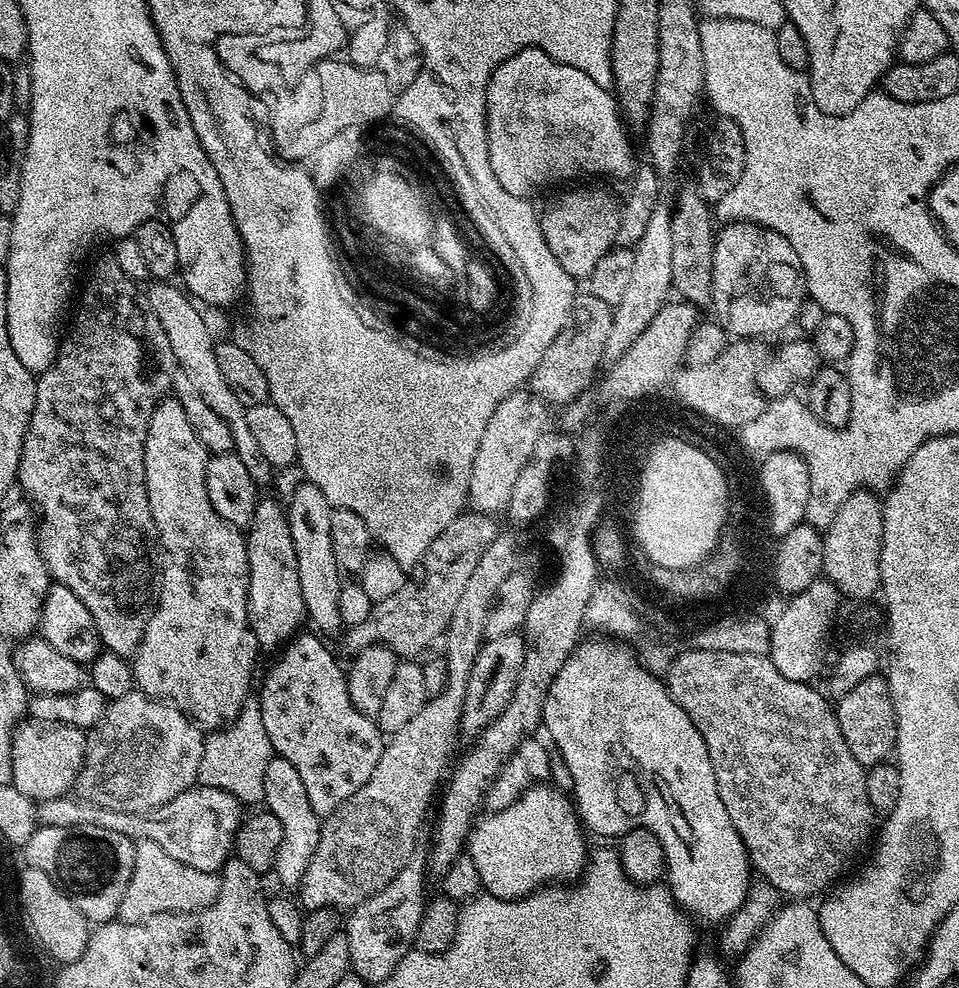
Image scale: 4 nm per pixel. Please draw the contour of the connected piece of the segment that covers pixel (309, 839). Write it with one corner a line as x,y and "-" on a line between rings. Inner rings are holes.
273,755
270,766
266,766
263,803
267,811
272,812
278,822
282,822
282,846
278,846
274,876
286,887
299,889
300,880
306,874
306,866
310,866
310,858
314,858
322,820
316,815
314,806
310,806
310,798
306,798
306,786
302,786
302,777
299,776
298,770
294,770
290,762
278,755

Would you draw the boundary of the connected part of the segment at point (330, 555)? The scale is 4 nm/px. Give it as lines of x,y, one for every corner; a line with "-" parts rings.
300,482
293,490
292,497
286,500
290,538
294,542
294,558
298,558
298,582
302,582
302,602
306,602
307,619
317,628
313,629
325,637
341,631
342,614
338,614
338,598
342,595
342,586
345,583
342,570
334,558
334,546
330,546
332,510
332,504
326,502
326,494
322,494
318,486
307,482

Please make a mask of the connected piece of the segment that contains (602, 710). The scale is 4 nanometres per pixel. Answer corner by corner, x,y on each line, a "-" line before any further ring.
588,638
581,639
580,643
577,644
576,648
570,654
570,658
566,662
566,666
562,666
562,670
558,670
558,678
554,678
554,686
550,688
550,694
546,700
546,706
544,707
544,718
542,721
543,727
546,729
548,727
548,732
552,735
551,743
554,745
556,743
556,748
560,751
561,756
564,758
565,764
568,766
568,776
572,779
572,792
571,795
574,797
574,807
579,815
581,825
589,833
592,832
596,836
608,836
613,832
616,838
624,836
630,830
635,828
645,828
650,830
650,834
654,834
654,838
658,838
658,842
662,842
662,850
664,851
664,863
666,865
666,884
667,887
672,889
672,898
684,909
685,912
691,914
701,925
704,924
717,924
717,926
723,925
727,921
729,916
734,915
739,908
744,904
744,899
748,896
748,890
750,885
754,880
754,869
750,863
750,857
746,846
742,842
742,838
738,834
738,830
734,830
734,822
730,822
730,814
726,814
726,806
722,806
722,798
718,794
718,782
714,778
714,766
710,762
710,754
706,750
706,742
702,742
702,734
698,734
696,729
696,723
688,717
686,710
682,710
682,706
678,706
678,702
674,702
674,698
668,692
668,685
659,675
648,671
641,660
639,655
632,653
630,649
627,648
627,643
615,642
608,638
596,638
600,640
588,640

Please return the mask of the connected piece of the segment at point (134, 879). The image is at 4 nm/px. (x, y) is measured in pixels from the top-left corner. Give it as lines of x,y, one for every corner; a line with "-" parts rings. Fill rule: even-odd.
149,840
135,841
134,870
130,874
130,882
126,886
126,894
122,894
119,919
125,924
135,920
145,920
163,912
196,912
199,908
210,906
218,898
220,878
215,872
194,870
194,866
186,866
174,858
170,858
155,842

